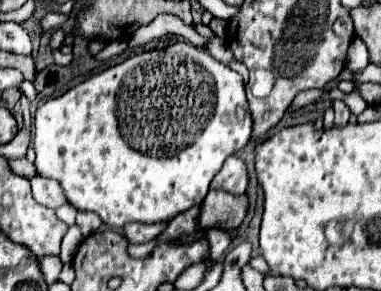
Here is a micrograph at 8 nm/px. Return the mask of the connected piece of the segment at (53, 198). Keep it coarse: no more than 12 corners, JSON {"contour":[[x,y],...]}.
{"contour":[[31,178],[33,196],[47,208],[67,204],[59,182]]}

